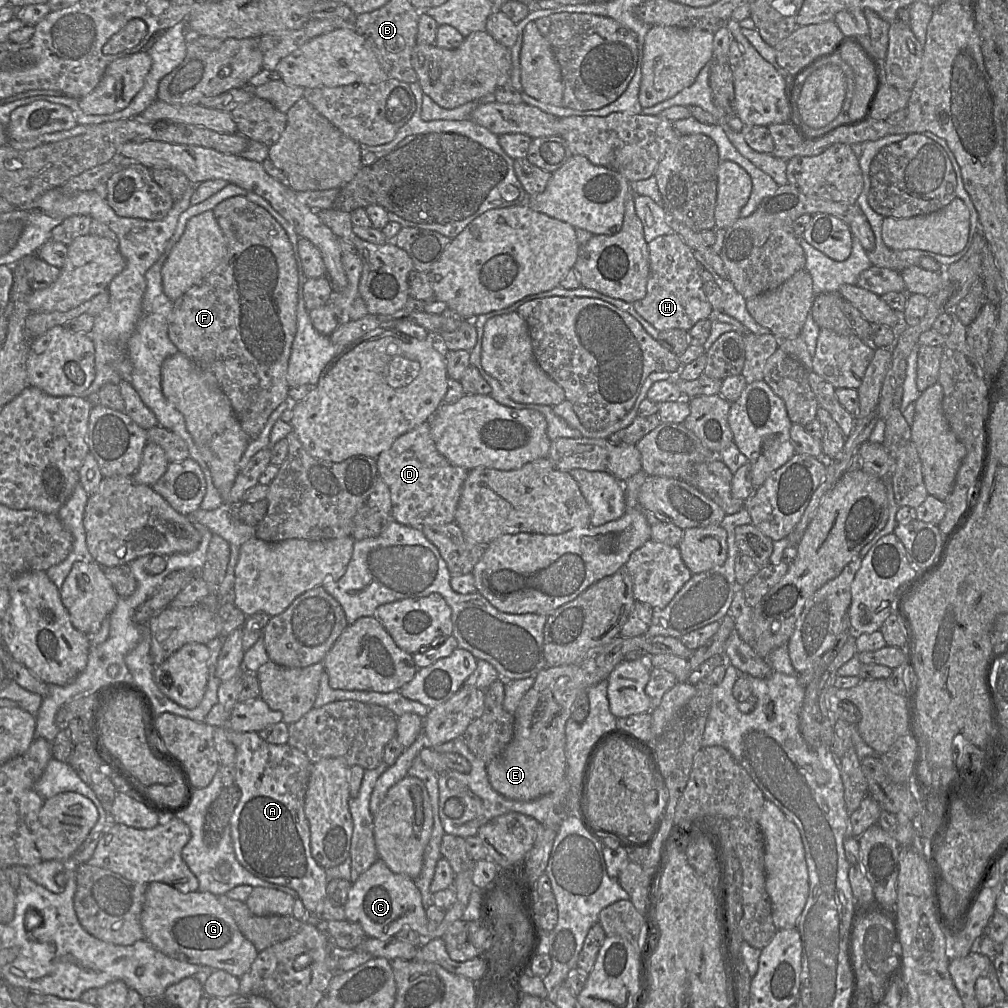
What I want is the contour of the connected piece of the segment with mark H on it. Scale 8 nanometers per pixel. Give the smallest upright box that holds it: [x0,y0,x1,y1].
[633,233,712,332]

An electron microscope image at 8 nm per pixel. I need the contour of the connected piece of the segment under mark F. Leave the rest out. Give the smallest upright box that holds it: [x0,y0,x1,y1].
[168,196,297,439]

